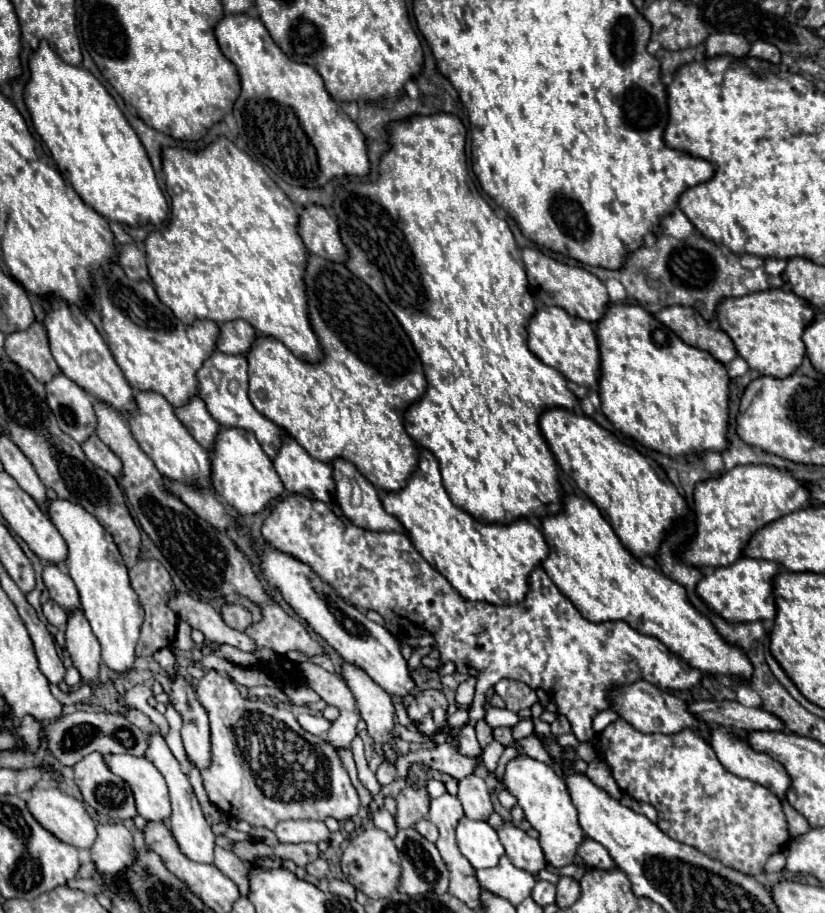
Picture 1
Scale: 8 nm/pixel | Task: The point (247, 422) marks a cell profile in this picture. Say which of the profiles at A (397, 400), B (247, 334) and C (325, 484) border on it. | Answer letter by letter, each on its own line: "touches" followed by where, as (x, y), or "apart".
A: touches (253, 404)
B: touches (230, 353)
C: touches (279, 448)

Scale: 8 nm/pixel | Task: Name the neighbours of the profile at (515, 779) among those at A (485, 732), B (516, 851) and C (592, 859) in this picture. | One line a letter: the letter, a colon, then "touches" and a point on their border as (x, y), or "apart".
A: apart
B: touches (542, 850)
C: touches (580, 845)

